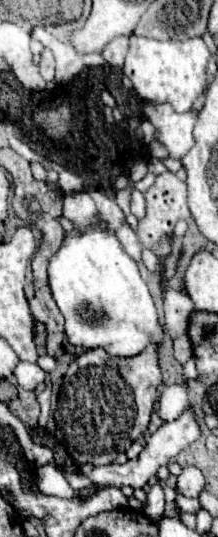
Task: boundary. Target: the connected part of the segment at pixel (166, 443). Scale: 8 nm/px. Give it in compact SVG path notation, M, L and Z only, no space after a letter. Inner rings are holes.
M187 408L177 420L169 422L169 424L163 424L155 434L149 436L143 452L139 454L139 458L135 460L129 460L127 464L107 464L107 466L97 466L93 468L91 472L91 482L93 482L93 488L87 488L87 490L81 490L81 498L87 498L95 492L95 486L131 486L131 488L143 488L151 476L155 476L157 468L163 466L165 462L169 462L171 458L175 458L183 448L187 448L189 444L197 442L201 438L201 430L199 430L199 424L195 420L195 412L193 408Z

